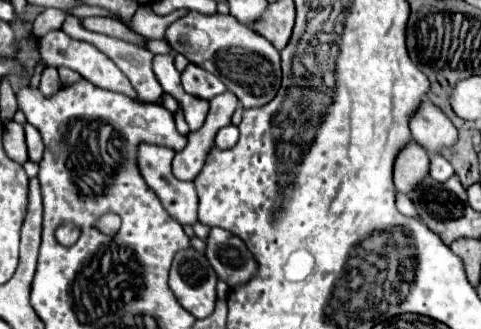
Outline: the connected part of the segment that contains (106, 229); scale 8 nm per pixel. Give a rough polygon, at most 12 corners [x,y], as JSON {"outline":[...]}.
{"outline":[[104,215],[96,228],[114,236],[121,226],[117,215]]}

